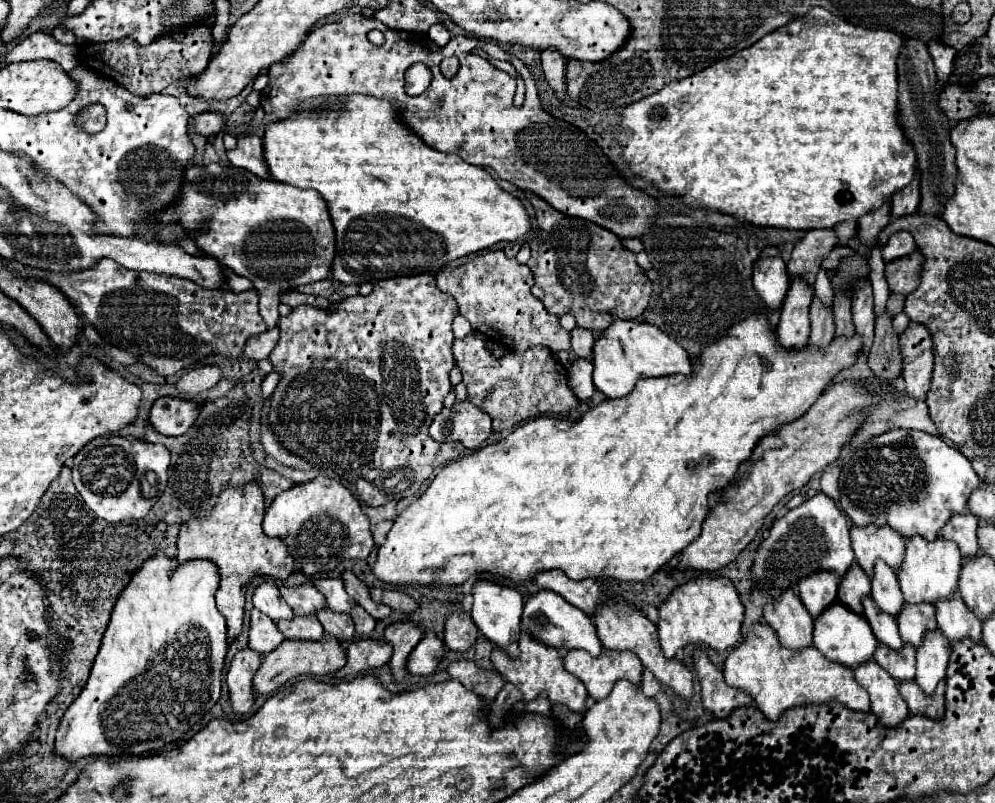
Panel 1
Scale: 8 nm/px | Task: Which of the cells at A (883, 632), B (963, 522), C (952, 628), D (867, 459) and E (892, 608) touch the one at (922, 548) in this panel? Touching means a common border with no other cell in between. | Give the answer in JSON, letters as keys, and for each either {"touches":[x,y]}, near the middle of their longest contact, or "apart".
{"A":"apart","B":{"touches":[954,545]},"C":{"touches":[946,601]},"D":{"touches":[923,538]},"E":{"touches":[899,587]}}

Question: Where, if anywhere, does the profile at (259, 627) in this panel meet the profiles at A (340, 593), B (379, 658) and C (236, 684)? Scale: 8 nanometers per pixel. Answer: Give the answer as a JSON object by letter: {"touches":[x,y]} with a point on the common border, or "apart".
{"A":"apart","B":"apart","C":{"touches":[255,650]}}

